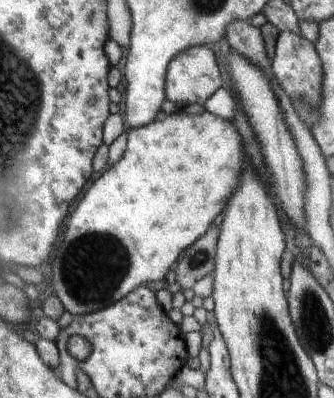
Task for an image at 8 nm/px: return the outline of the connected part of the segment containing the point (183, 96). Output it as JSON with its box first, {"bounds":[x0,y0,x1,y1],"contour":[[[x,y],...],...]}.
{"bounds":[164,46,222,108],"contour":[[[190,46],[174,56],[168,64],[164,75],[164,93],[166,99],[179,108],[186,105],[203,105],[203,103],[222,85],[219,65],[216,64],[214,53],[208,46]]]}

